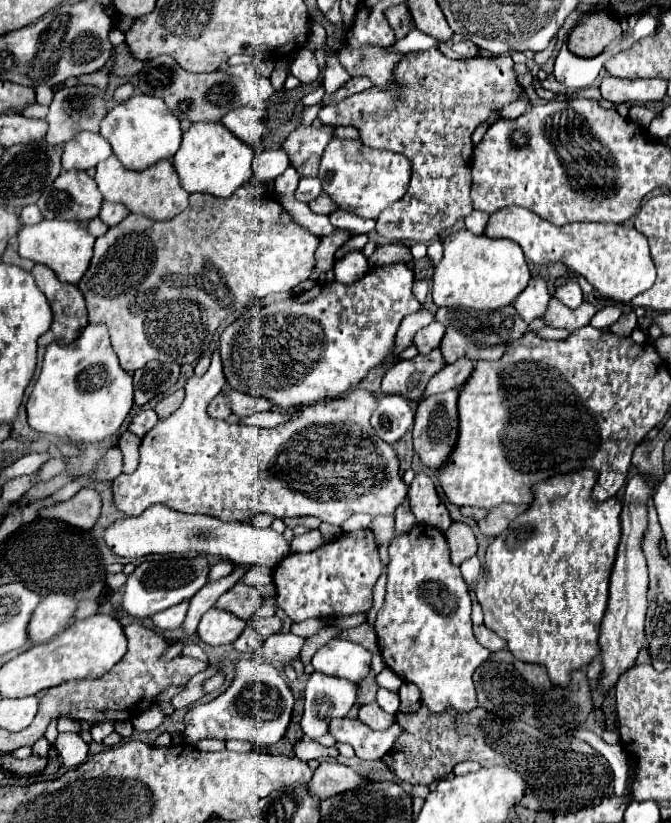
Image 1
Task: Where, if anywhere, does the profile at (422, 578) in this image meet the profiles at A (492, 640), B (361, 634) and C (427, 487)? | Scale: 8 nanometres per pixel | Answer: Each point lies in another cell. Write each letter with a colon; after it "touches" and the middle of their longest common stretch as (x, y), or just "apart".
A: touches (479, 642)
B: touches (376, 637)
C: touches (431, 526)

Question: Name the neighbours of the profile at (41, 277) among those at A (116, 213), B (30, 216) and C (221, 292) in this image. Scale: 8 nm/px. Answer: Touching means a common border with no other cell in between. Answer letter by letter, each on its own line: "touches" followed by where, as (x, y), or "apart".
A: apart
B: apart
C: touches (84, 301)

